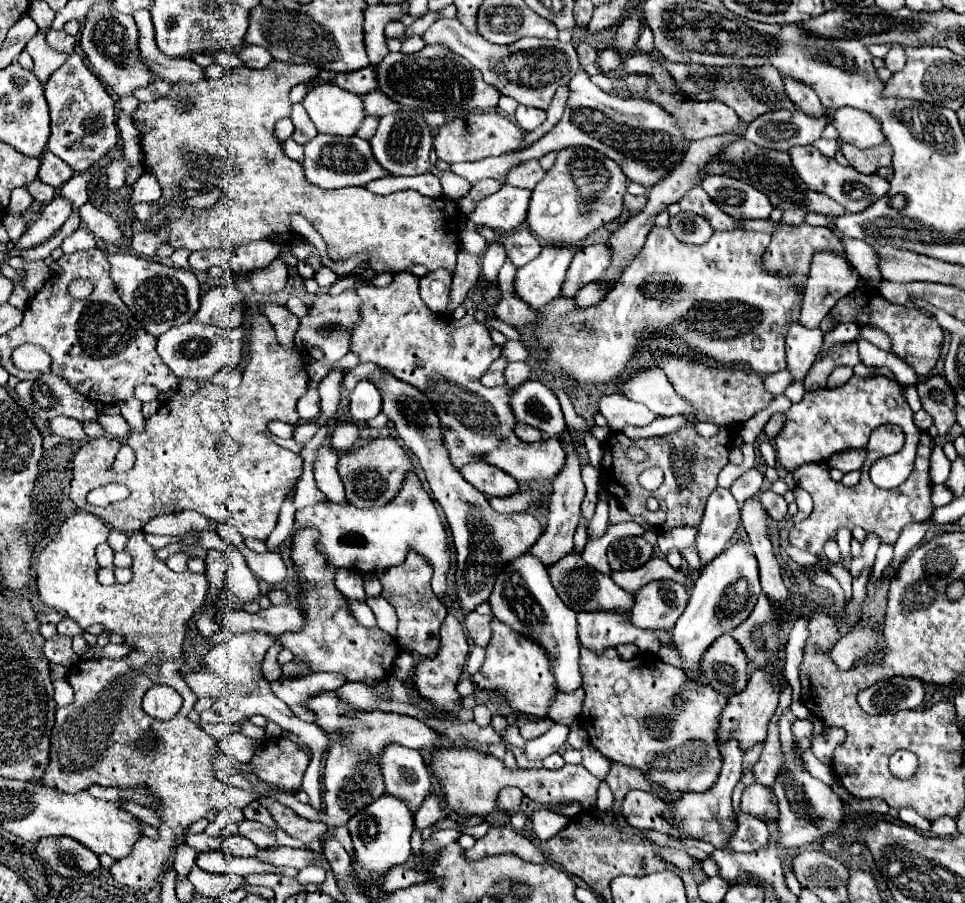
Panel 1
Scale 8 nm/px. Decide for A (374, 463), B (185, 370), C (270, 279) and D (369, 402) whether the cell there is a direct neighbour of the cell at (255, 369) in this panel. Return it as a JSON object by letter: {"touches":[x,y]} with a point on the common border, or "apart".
{"A":"apart","B":{"touches":[212,375]},"C":"apart","D":"apart"}

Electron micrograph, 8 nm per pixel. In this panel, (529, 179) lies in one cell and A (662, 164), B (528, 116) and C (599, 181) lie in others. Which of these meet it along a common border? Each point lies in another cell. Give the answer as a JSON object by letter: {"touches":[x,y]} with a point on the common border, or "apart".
{"A":{"touches":[517,164]},"B":"apart","C":{"touches":[538,182]}}

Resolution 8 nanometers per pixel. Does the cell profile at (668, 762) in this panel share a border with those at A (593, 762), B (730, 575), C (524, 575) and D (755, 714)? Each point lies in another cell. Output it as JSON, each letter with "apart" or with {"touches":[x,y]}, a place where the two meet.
{"A":{"touches":[599,751]},"B":{"touches":[662,658]},"C":{"touches":[579,667]},"D":{"touches":[720,720]}}

